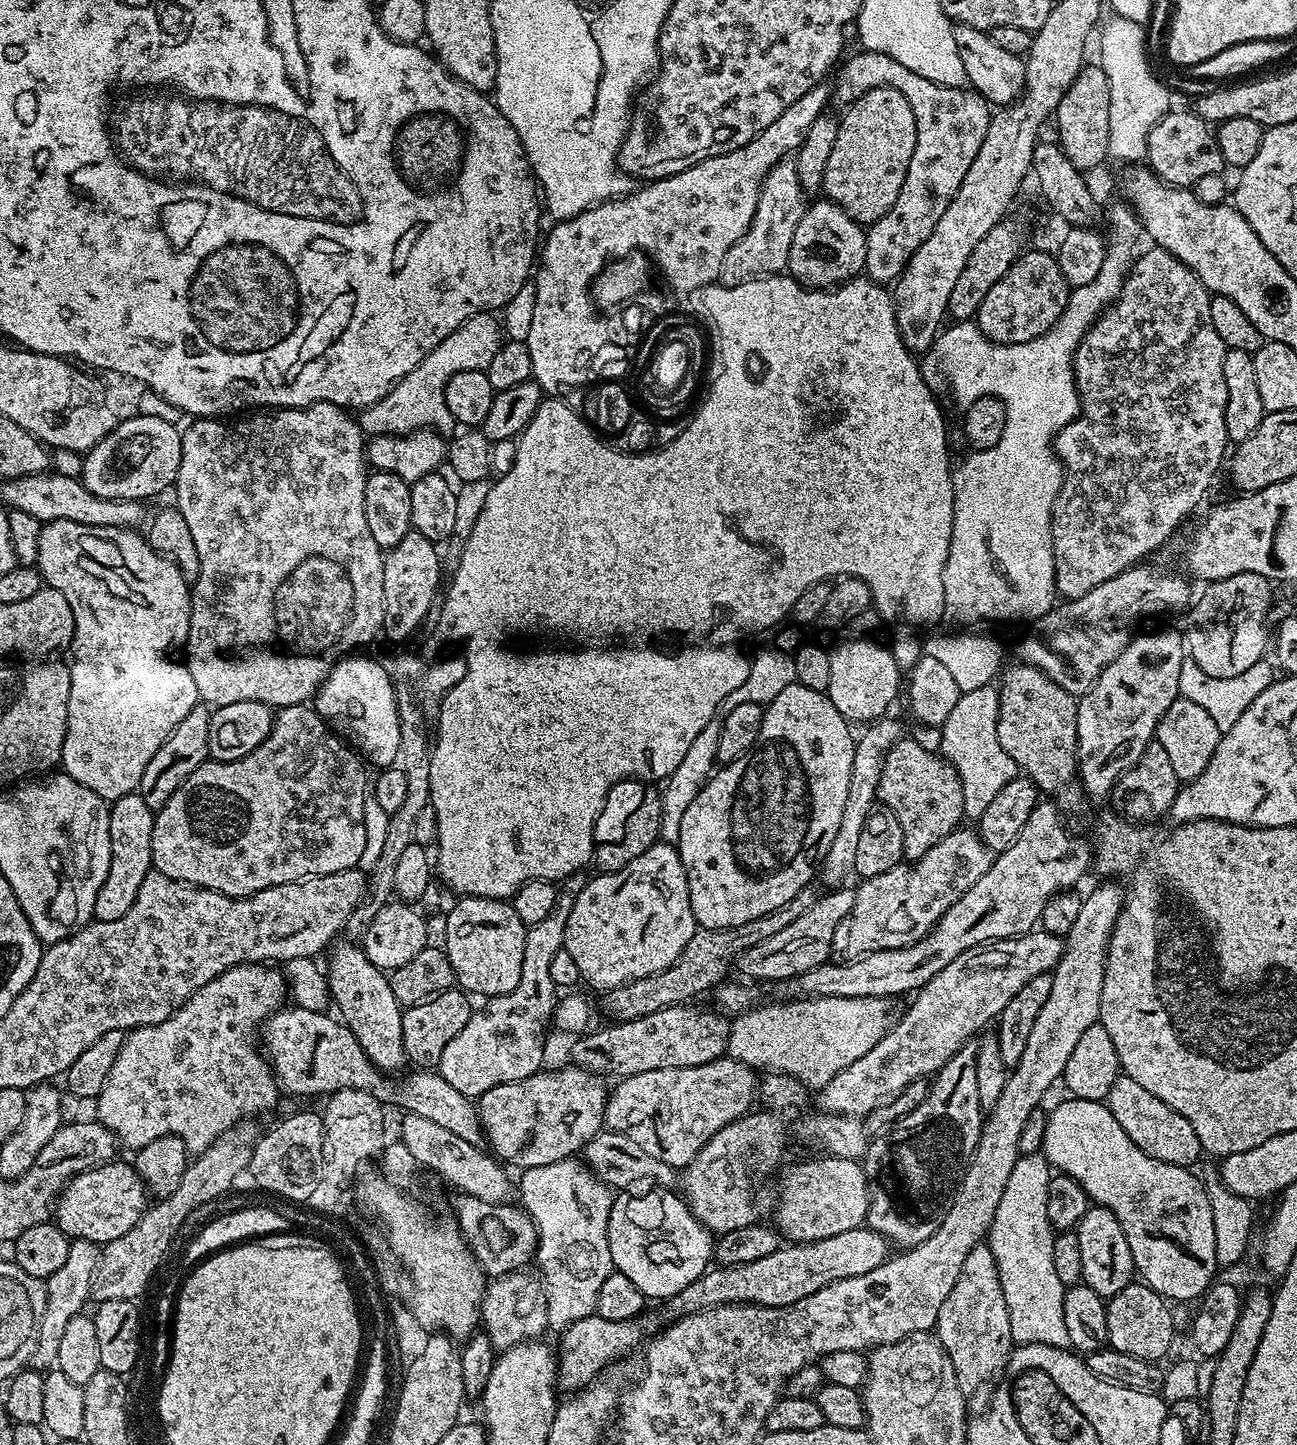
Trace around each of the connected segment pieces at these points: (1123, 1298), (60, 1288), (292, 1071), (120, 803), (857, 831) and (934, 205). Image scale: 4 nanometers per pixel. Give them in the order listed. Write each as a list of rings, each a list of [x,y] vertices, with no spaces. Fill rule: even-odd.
[[[1133,1282],[1126,1285],[1122,1290],[1118,1290],[1118,1294],[1114,1294],[1110,1297],[1106,1304],[1106,1330],[1108,1331],[1108,1344],[1114,1350],[1118,1350],[1122,1354],[1134,1354],[1134,1358],[1142,1358],[1143,1360],[1155,1360],[1157,1362],[1163,1361],[1163,1356],[1167,1357],[1170,1353],[1171,1346],[1174,1343],[1174,1337],[1172,1337],[1172,1312],[1170,1309],[1169,1301],[1165,1300],[1164,1297],[1158,1295],[1153,1288],[1148,1287],[1143,1282]]]
[[[72,1240],[70,1254],[66,1254],[66,1262],[54,1274],[50,1274],[44,1285],[46,1290],[46,1310],[42,1310],[42,1322],[38,1330],[38,1342],[30,1361],[36,1370],[48,1370],[55,1365],[58,1358],[58,1345],[66,1335],[66,1322],[70,1318],[81,1315],[85,1311],[84,1303],[94,1292],[96,1267],[100,1261],[101,1249],[89,1240]]]
[[[285,1006],[264,1021],[262,1048],[285,1093],[323,1097],[347,1088],[368,1091],[384,1106],[397,1104],[403,1110],[430,1118],[430,1122],[450,1130],[450,1134],[458,1134],[458,1138],[466,1142],[481,1143],[480,1113],[473,1097],[472,1100],[468,1097],[471,1095],[450,1086],[450,1082],[446,1082],[446,1078],[442,1078],[436,1070],[412,1070],[405,1080],[395,1084],[392,1081],[395,1079],[374,1067],[366,1050],[358,1046],[358,1038],[354,1038],[349,1028],[335,1015],[330,1015],[327,1011],[315,1012],[297,1006]]]
[[[139,791],[126,794],[122,798],[111,801],[110,834],[112,835],[112,857],[110,870],[106,874],[106,882],[98,890],[98,898],[94,898],[93,917],[102,922],[114,922],[134,906],[134,898],[138,898],[138,886],[142,886],[142,878],[153,871],[152,867],[152,835],[156,821],[154,810],[146,806]]]
[[[893,718],[873,720],[867,725],[864,733],[859,733],[852,750],[850,762],[850,782],[846,786],[846,806],[842,806],[842,822],[838,822],[838,834],[834,834],[834,842],[830,842],[830,850],[826,850],[822,863],[818,868],[818,880],[828,884],[829,889],[835,890],[845,883],[849,875],[855,873],[854,858],[858,847],[858,837],[862,834],[862,826],[866,818],[874,810],[878,797],[878,782],[882,774],[884,759],[892,745],[902,738],[900,724]],[[873,803],[873,804],[872,804]]]
[[[857,51],[857,56],[845,59],[834,79],[834,100],[841,106],[853,104],[862,94],[866,94],[872,88],[893,88],[910,102],[910,110],[914,110],[914,122],[916,123],[916,145],[914,146],[914,158],[910,158],[910,170],[906,174],[906,182],[902,190],[898,190],[898,198],[894,198],[894,206],[882,218],[878,218],[874,224],[867,225],[868,241],[866,242],[866,262],[864,272],[867,279],[874,280],[878,284],[891,285],[899,280],[908,260],[930,238],[934,226],[942,219],[946,206],[958,194],[958,186],[962,186],[962,178],[966,178],[966,170],[970,170],[970,162],[978,155],[978,149],[982,147],[982,138],[986,138],[988,121],[990,119],[990,105],[984,97],[977,92],[963,88],[947,88],[944,84],[930,82],[928,78],[922,78],[920,74],[914,74],[912,70],[906,70],[900,62],[894,62],[886,54],[877,52]]]

